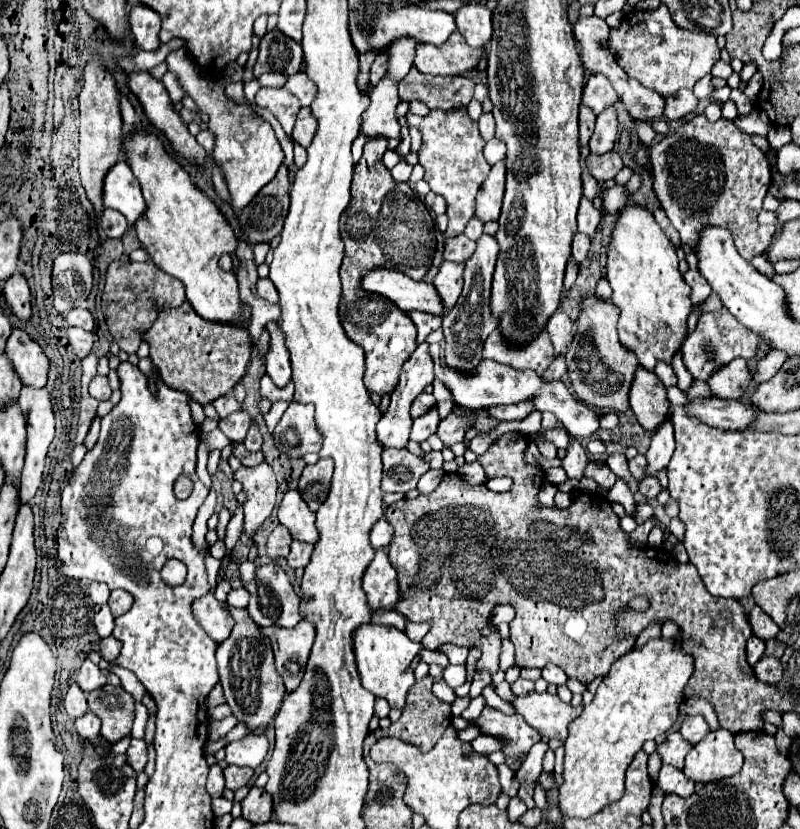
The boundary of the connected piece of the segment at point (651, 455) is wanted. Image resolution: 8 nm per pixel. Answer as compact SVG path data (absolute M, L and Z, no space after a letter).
M666 421L652 435L652 443L646 453L646 461L648 461L646 475L656 475L658 471L666 469L672 453L674 453L674 429L672 429L672 421Z

